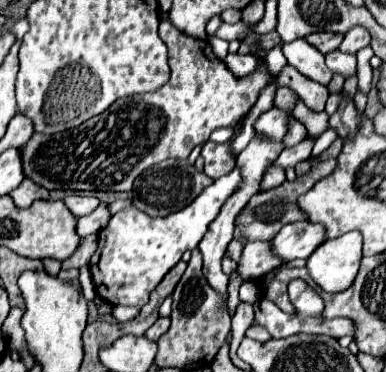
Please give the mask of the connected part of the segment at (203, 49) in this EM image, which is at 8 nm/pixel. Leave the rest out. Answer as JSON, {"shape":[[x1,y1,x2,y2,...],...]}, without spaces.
{"shape":[[162,21,162,23,160,23,160,37,162,37,162,41,168,45,168,63,170,63,170,69,172,69,172,77,170,77,170,81,168,81,166,85,162,85,162,87,160,87,158,91,154,91,154,93,140,93,140,95,124,97,124,99,112,103,104,113,100,113,98,117,92,117,92,119,84,121,84,125,78,125,76,129,68,129,68,131,64,131,64,133,54,133,54,135,34,133,32,139,22,147,22,165,24,165,24,175,26,175,28,179,40,183,40,185,46,187,46,189,72,189,72,191,130,191,134,179,136,179,144,169,148,169,148,167,152,167,152,165,156,165,156,163,160,163,160,161,164,161,164,159,186,159,186,157,190,155,190,151,192,151,196,145,208,141,208,137,210,137,210,133,212,133,214,129,220,129,220,127,232,127,232,129,234,129,234,127,244,119,244,115,250,111,250,107,256,103,256,97,260,95,260,89,264,89,264,85,272,85,272,81,276,81,276,85,288,85,288,87,292,87,292,89,302,97,302,101,304,101,310,109,314,109,314,111,322,111,324,105,326,105,326,99,328,99,328,87,324,87,324,85,312,81,312,79,304,77,302,73,296,73,296,69,292,69,292,65,286,65,286,69,280,71,278,75,268,73,268,63,266,63,262,57,258,57,258,51,262,49,260,43,252,43,252,45,250,45,254,57,260,59,260,65,256,67,256,71,250,73,248,77,236,77,236,75,224,65,224,61,220,61,220,59,212,53,212,47,210,47,206,41,188,37,186,33,180,33,170,21]]}

